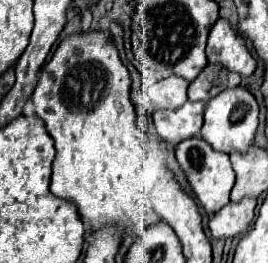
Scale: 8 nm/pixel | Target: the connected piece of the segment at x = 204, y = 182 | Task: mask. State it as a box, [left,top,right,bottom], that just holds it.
[175,138,235,216]

